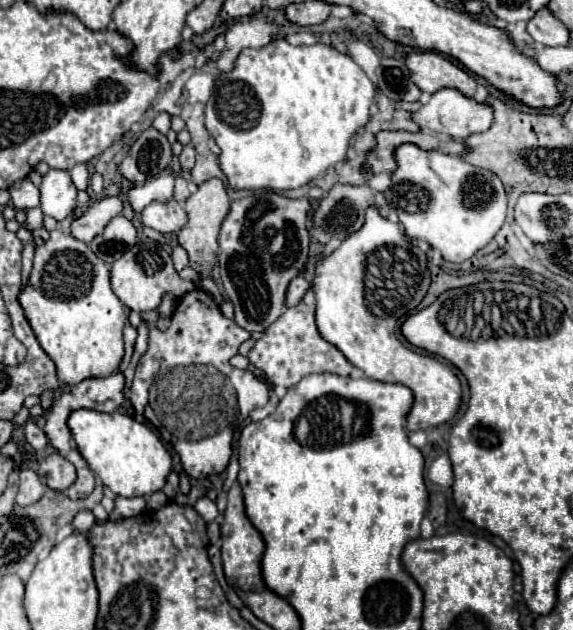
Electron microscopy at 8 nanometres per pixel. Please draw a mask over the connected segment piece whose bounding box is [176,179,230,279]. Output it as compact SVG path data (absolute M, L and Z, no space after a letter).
M208 179L200 183L196 193L192 193L184 205L188 213L188 223L176 233L178 243L188 251L190 267L198 269L198 273L212 279L212 267L216 263L216 253L218 253L218 231L230 209L230 199L224 191L224 183L220 179Z

